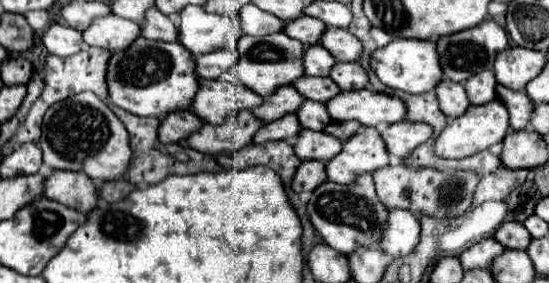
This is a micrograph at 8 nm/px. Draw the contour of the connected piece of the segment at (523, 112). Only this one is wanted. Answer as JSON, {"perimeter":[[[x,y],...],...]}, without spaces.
{"perimeter":[[[504,85],[496,87],[496,95],[510,113],[510,131],[526,129],[532,113],[532,101],[528,99],[528,95],[522,91],[512,91]]]}

